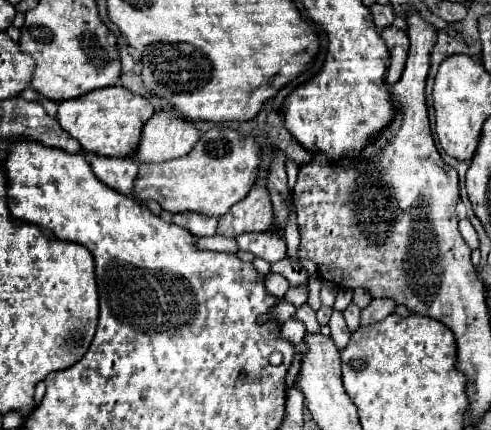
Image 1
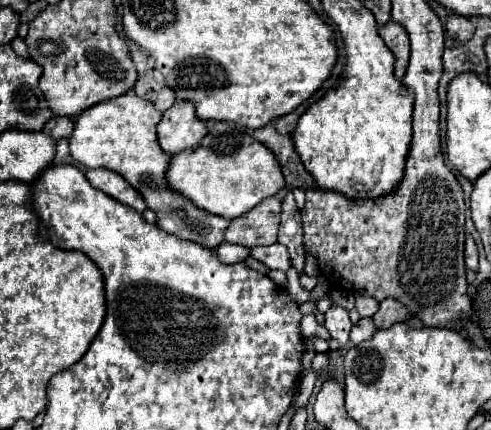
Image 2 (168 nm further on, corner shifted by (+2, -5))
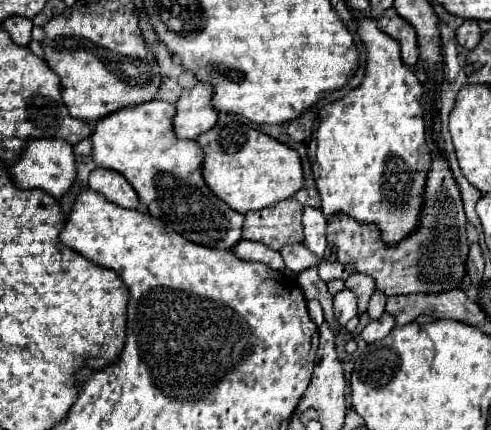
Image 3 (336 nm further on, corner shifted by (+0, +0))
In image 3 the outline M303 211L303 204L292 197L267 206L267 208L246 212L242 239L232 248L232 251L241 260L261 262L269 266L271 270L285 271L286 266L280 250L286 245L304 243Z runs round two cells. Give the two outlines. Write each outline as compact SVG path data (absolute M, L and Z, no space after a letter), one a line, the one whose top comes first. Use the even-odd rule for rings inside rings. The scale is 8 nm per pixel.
M292 197L246 212L242 239L260 242L277 251L286 245L304 243L303 211L303 204Z
M241 239L235 247L232 248L236 257L245 261L261 262L271 268L271 270L285 271L286 266L281 257L280 251L272 250L261 244L247 239Z

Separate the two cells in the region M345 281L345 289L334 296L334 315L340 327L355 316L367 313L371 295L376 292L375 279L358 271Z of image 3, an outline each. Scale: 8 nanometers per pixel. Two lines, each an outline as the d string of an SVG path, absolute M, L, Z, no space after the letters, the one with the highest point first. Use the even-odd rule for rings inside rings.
M358 271L351 274L345 281L345 287L355 293L358 300L357 316L363 316L367 313L371 295L376 292L375 279L368 274L362 274Z
M346 287L334 296L334 315L340 327L345 327L351 318L357 316L357 296Z

